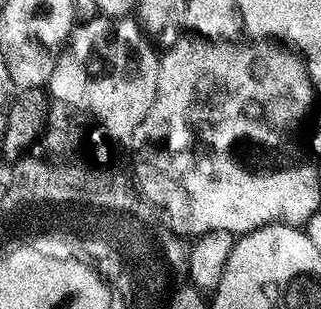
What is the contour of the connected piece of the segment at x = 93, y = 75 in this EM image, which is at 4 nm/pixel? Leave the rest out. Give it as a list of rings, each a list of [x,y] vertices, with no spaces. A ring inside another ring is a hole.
[[[99,17],[87,23],[78,23],[70,32],[70,38],[66,40],[65,47],[58,55],[56,65],[52,69],[48,91],[54,99],[90,112],[101,126],[102,123],[106,126],[106,131],[112,138],[135,138],[139,125],[144,121],[144,117],[148,117],[148,109],[152,109],[152,101],[156,101],[159,58],[155,44],[139,27],[137,18]]]

